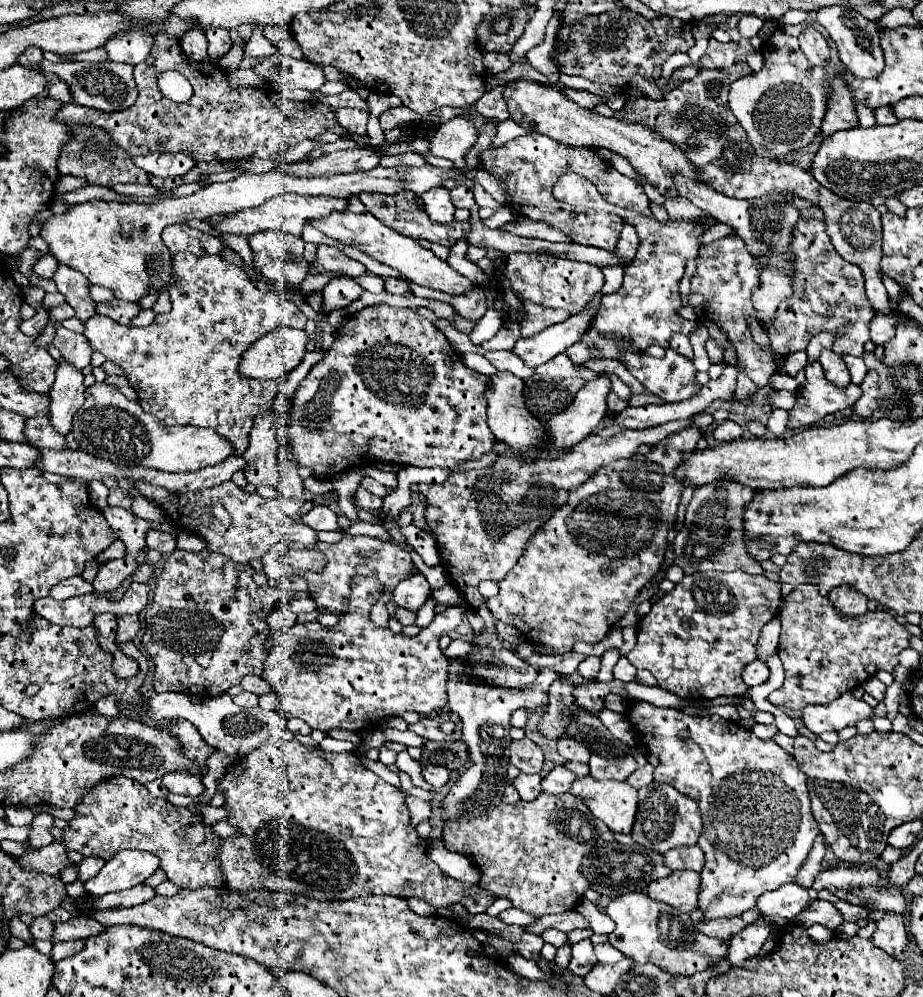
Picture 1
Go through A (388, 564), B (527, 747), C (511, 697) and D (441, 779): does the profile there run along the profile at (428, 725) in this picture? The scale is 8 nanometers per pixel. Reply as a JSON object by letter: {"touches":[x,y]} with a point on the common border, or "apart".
{"A":"apart","B":"apart","C":{"touches":[461,722]},"D":"apart"}

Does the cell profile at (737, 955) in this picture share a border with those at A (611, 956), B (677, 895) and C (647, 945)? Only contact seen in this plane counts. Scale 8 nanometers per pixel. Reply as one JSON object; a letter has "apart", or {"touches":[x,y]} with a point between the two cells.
{"A":"apart","B":"apart","C":{"touches":[728,949]}}

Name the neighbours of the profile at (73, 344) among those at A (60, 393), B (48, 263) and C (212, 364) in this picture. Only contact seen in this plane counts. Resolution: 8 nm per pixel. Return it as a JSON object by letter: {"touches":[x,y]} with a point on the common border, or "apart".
{"A":{"touches":[73,364]},"B":"apart","C":{"touches":[88,341]}}

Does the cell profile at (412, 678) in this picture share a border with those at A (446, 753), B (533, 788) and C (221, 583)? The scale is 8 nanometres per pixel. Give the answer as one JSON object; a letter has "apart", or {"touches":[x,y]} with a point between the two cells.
{"A":"apart","B":"apart","C":{"touches":[263,661]}}

